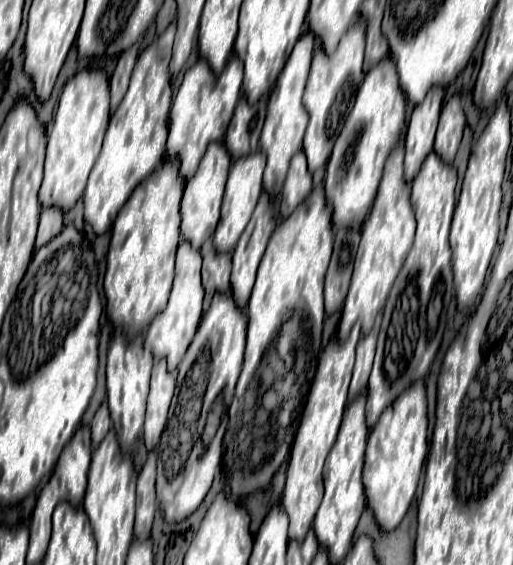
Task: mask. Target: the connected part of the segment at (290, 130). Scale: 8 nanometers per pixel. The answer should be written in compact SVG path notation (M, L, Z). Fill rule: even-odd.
M309 31L303 33L299 37L299 43L295 43L295 47L291 51L291 59L287 59L287 67L283 67L283 75L279 75L279 83L275 83L275 91L271 91L269 101L267 101L267 117L265 117L265 125L261 131L259 147L267 155L267 165L265 165L265 173L263 173L263 189L273 199L281 193L281 187L283 187L283 181L287 175L287 167L289 167L289 159L303 147L303 133L307 127L307 111L301 105L301 95L303 95L305 81L307 81L313 47L315 47L313 35Z

